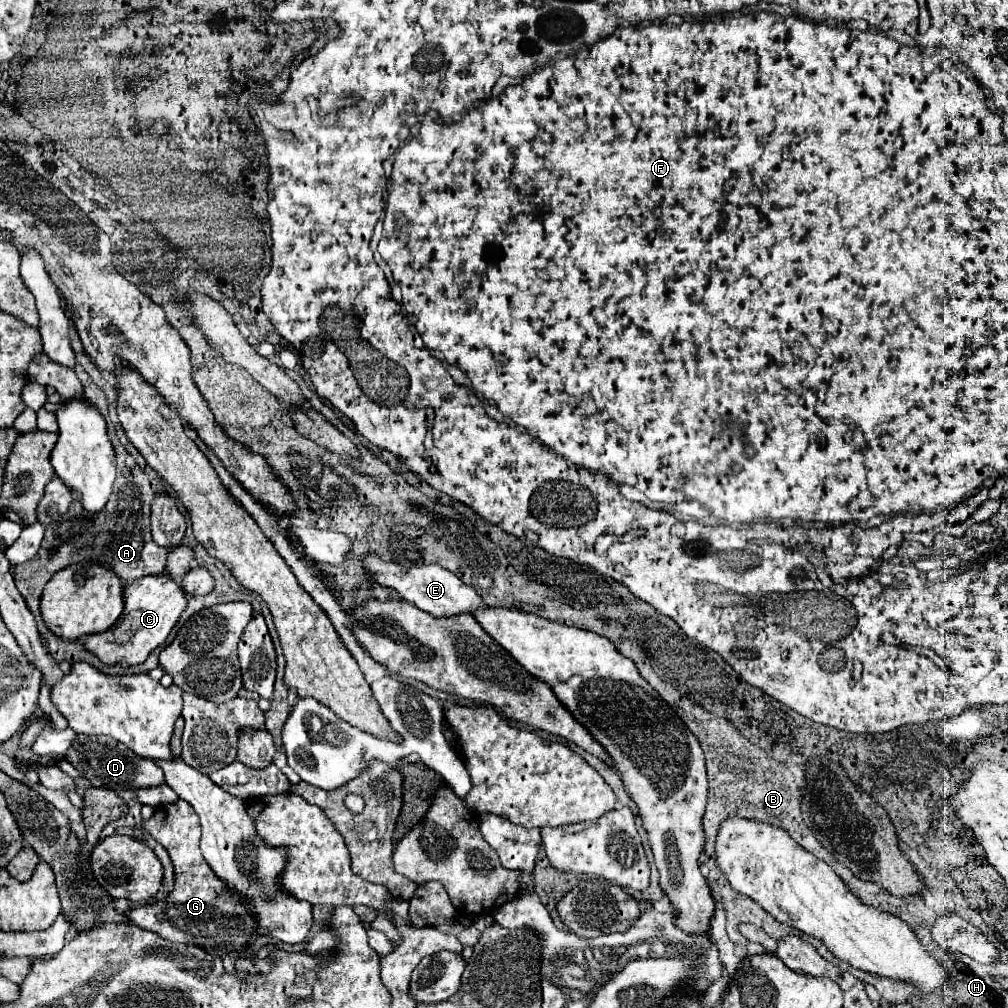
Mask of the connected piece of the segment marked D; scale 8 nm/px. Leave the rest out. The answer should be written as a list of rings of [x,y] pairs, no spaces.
[[[83,733],[77,735],[75,743],[67,749],[65,759],[75,765],[75,769],[91,781],[93,787],[103,787],[111,791],[123,789],[139,789],[139,787],[155,787],[163,783],[163,771],[155,765],[155,761],[147,761],[143,757],[135,757],[123,743],[111,737],[87,737]]]

